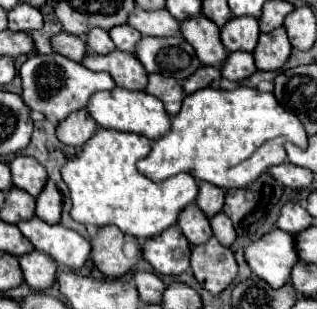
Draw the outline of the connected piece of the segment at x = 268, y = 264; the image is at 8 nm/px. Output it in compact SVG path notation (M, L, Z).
M273 229L245 249L245 259L255 275L267 281L273 289L279 289L289 281L291 271L299 261L295 235Z

